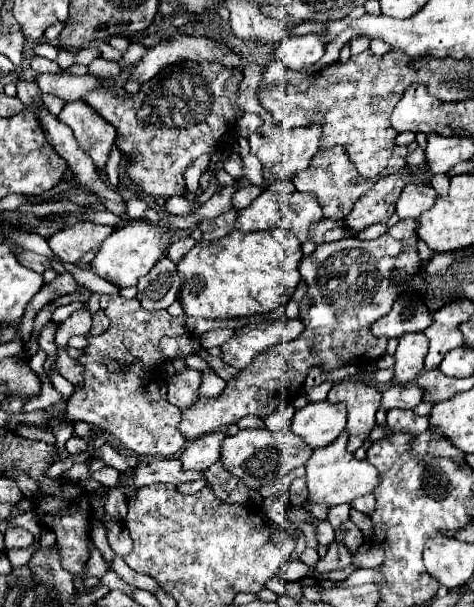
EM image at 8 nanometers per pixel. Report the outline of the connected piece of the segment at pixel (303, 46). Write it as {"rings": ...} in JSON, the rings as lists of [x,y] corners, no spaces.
{"rings":[[[313,33],[301,37],[285,37],[275,53],[279,61],[293,69],[309,69],[325,55],[325,45]]]}

